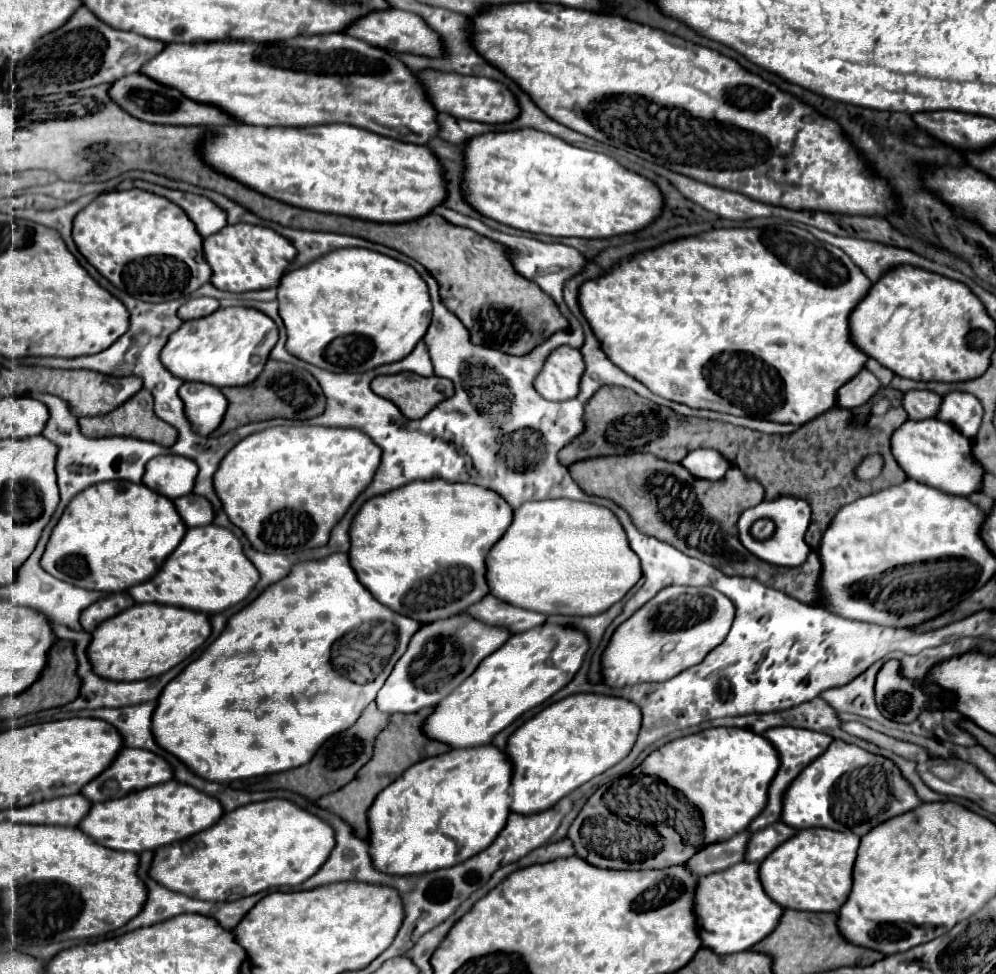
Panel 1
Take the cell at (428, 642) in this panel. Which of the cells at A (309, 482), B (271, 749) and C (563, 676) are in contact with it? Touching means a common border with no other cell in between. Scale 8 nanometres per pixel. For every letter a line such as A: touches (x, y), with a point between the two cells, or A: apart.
A: apart
B: touches (395, 663)
C: touches (474, 671)

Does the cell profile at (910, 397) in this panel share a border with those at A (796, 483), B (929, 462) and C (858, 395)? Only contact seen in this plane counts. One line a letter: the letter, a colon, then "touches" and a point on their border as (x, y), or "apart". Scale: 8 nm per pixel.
A: touches (903, 407)
B: touches (923, 418)
C: apart

